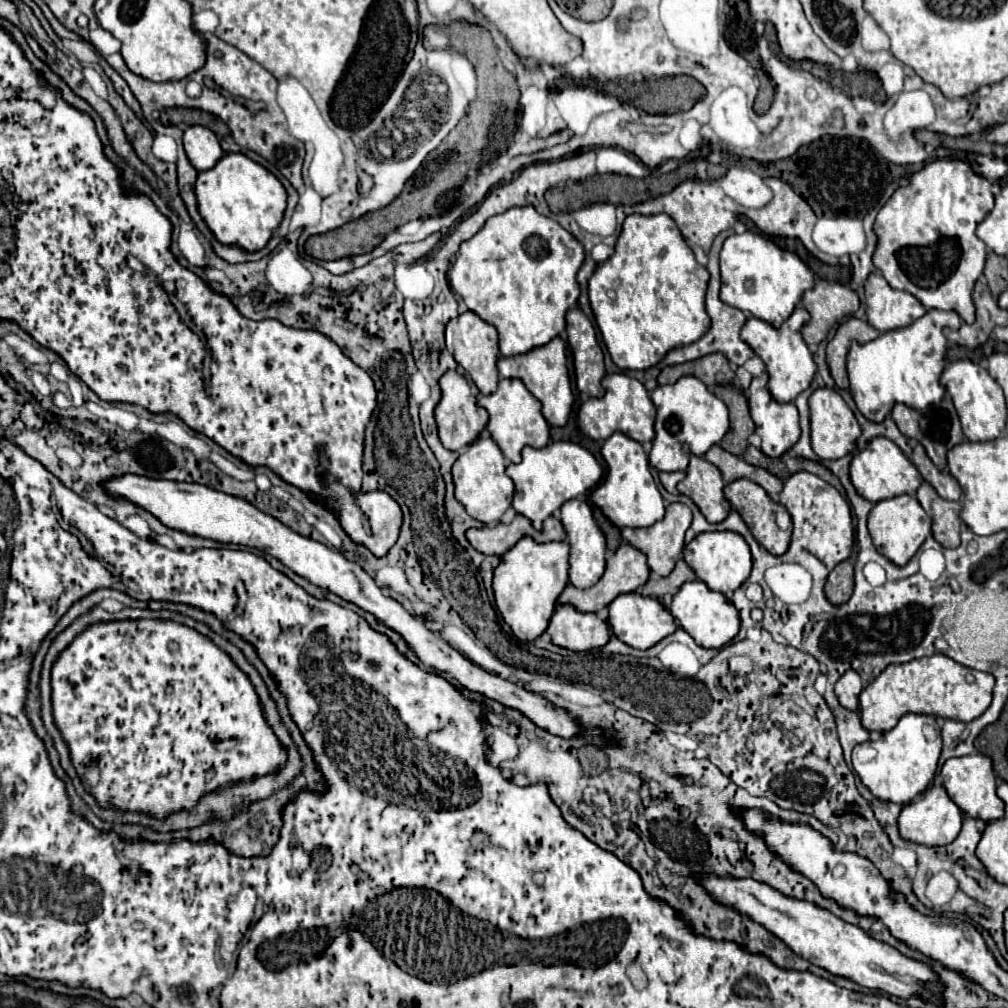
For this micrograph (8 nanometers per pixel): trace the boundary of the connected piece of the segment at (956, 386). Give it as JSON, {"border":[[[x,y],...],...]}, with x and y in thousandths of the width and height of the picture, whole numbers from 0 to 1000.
{"border":[[[949,357],[938,365],[934,373],[934,381],[939,383],[939,391],[945,395],[949,411],[955,421],[955,429],[963,438],[977,438],[987,437],[995,431],[999,419],[999,403],[993,383],[981,373],[977,365],[963,357]]]}

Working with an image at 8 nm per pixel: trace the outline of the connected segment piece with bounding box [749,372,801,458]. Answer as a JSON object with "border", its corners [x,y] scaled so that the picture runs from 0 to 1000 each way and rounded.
{"border":[[[757,369],[755,373],[747,375],[745,385],[743,385],[743,405],[745,405],[745,415],[749,419],[749,429],[755,435],[755,448],[763,454],[773,454],[777,452],[795,433],[793,427],[793,411],[789,401],[773,401],[771,397],[767,397],[767,393],[761,387],[761,369]]]}

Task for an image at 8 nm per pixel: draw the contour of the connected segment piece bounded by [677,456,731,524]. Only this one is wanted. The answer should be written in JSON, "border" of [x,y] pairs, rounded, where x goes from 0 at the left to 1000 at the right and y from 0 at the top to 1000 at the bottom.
{"border":[[[686,452],[682,472],[672,480],[672,486],[684,492],[705,520],[711,520],[717,518],[725,506],[725,500],[717,492],[717,482],[715,468],[705,458]]]}

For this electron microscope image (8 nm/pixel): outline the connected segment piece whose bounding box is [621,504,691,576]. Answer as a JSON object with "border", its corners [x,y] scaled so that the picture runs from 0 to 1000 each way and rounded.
{"border":[[[664,500],[658,516],[650,518],[644,524],[618,524],[616,532],[622,540],[634,544],[642,552],[642,560],[650,569],[664,571],[666,565],[670,563],[670,558],[674,556],[678,542],[680,542],[678,534],[680,534],[680,528],[684,522],[686,522],[686,506],[680,500]]]}

